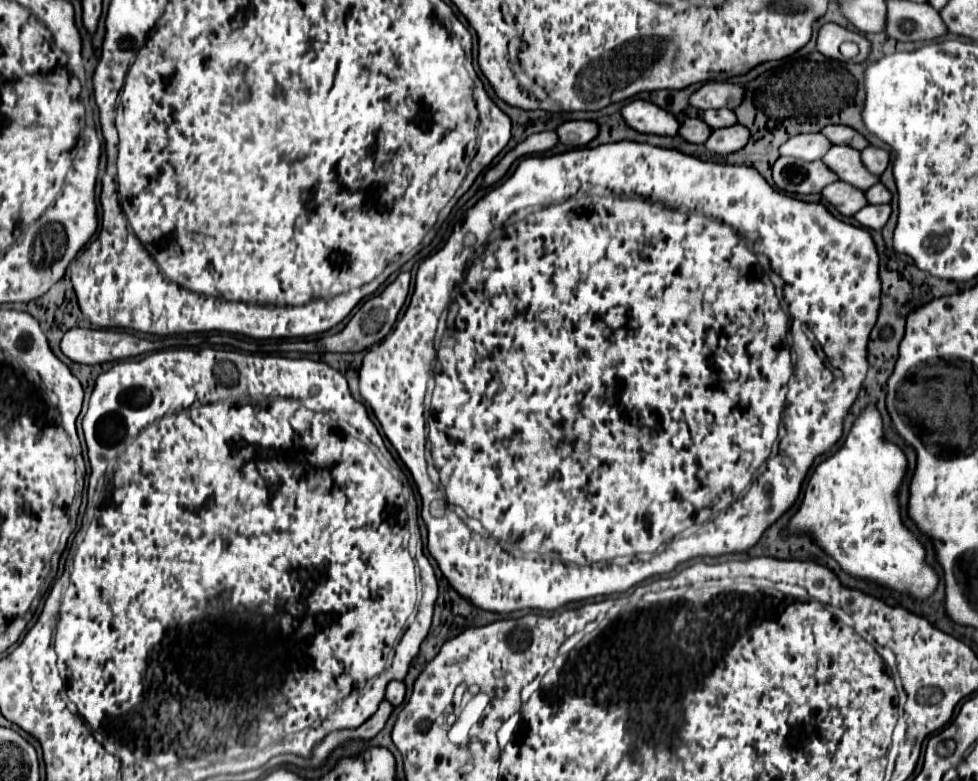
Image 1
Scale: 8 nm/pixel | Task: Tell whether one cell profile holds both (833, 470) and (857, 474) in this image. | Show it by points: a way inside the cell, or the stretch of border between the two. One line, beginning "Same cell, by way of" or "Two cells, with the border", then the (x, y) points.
Same cell, by way of (845, 474)

